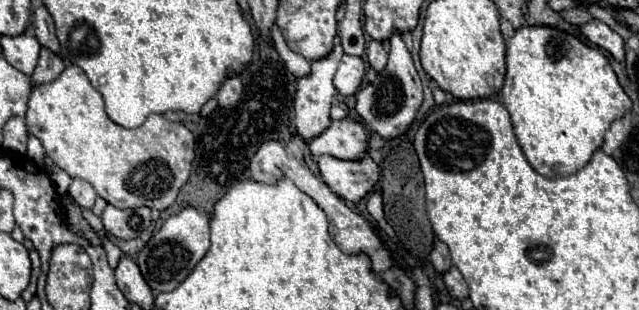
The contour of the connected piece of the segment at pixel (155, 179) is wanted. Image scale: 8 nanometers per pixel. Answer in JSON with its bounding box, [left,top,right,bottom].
[25,66,195,210]

